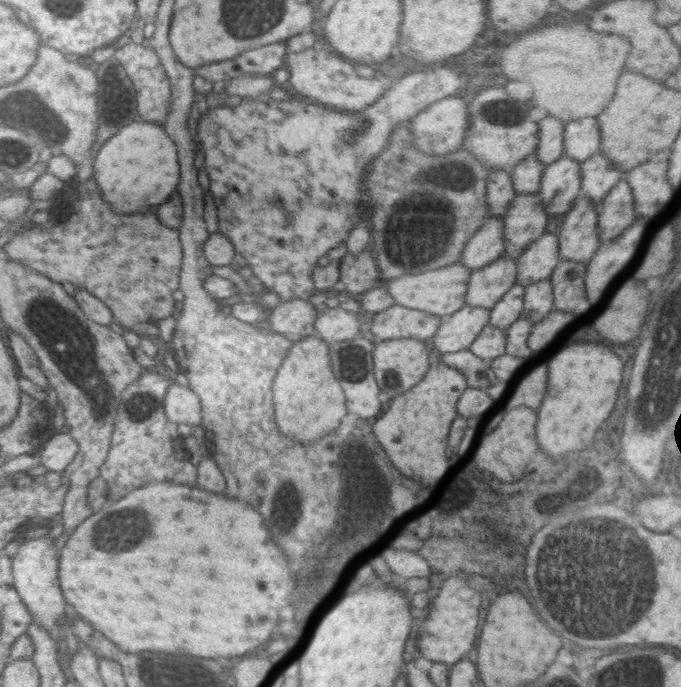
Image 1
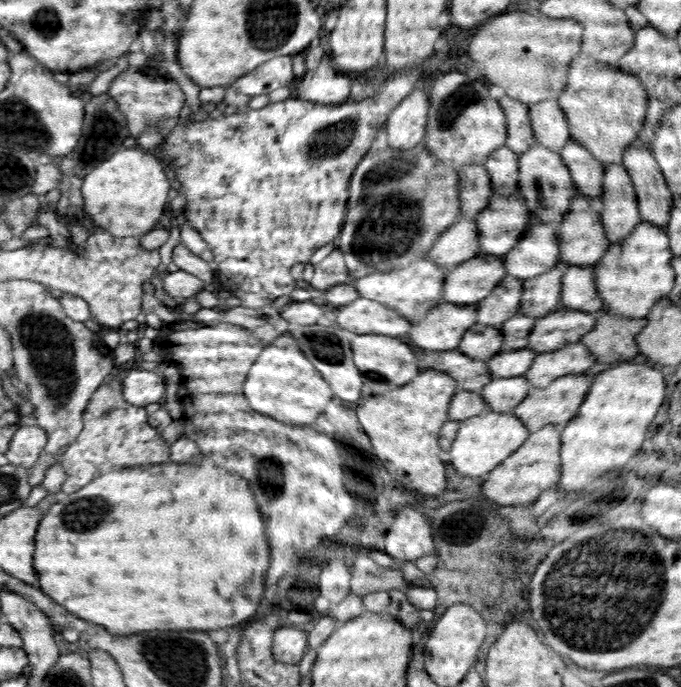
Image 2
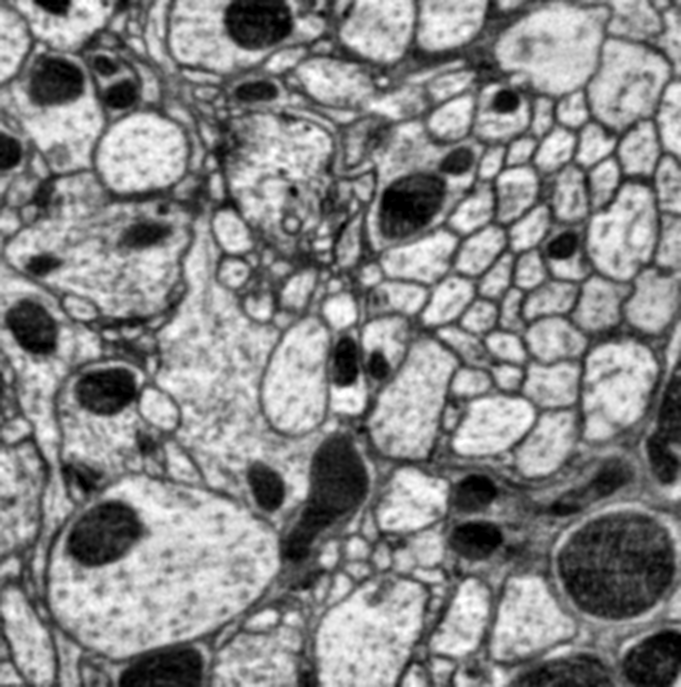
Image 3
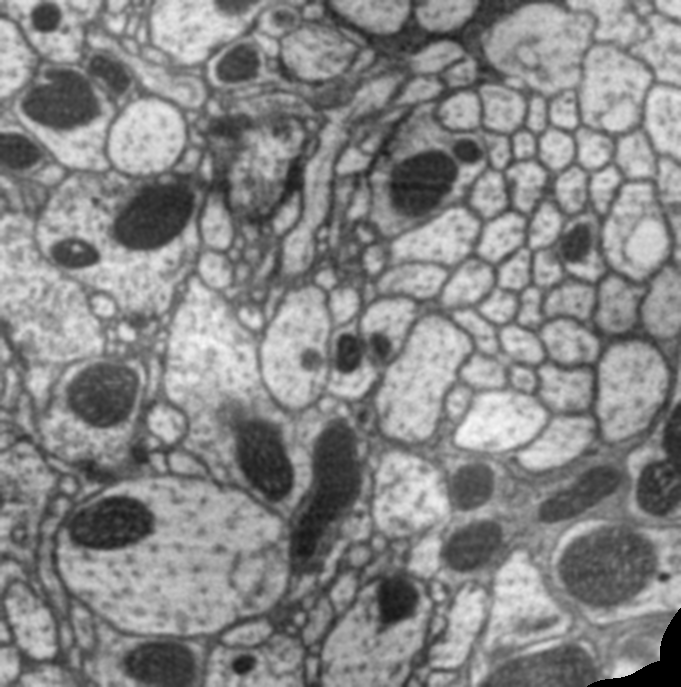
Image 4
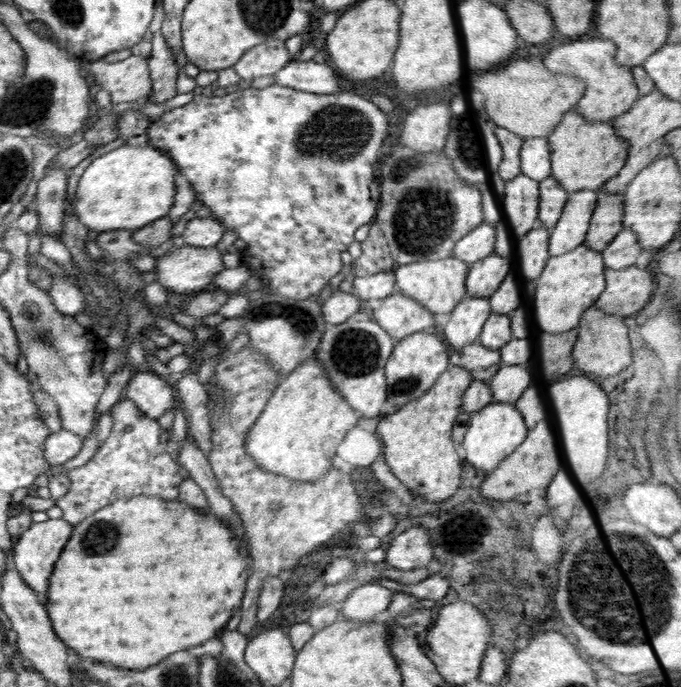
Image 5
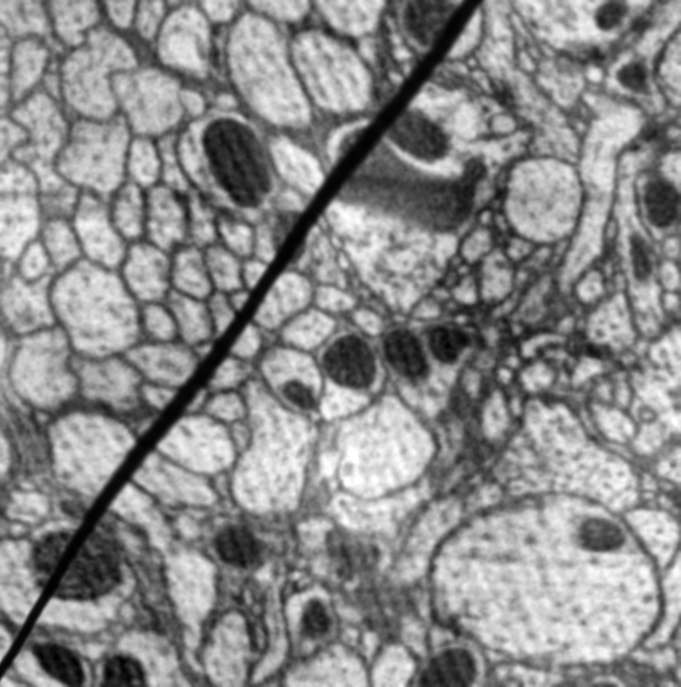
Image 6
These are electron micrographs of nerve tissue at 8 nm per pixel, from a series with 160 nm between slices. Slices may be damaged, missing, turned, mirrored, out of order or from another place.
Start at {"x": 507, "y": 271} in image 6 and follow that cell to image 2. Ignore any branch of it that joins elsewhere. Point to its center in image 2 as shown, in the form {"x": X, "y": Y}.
{"x": 180, "y": 284}

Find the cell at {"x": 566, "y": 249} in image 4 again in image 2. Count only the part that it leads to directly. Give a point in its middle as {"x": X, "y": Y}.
{"x": 579, "y": 290}

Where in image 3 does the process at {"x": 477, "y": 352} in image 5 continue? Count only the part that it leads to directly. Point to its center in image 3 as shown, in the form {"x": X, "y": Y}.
{"x": 471, "y": 350}

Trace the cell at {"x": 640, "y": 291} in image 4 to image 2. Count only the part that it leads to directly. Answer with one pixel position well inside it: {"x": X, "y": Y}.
{"x": 612, "y": 340}

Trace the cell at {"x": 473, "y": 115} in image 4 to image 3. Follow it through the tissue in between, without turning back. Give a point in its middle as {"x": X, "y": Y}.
{"x": 452, "y": 121}

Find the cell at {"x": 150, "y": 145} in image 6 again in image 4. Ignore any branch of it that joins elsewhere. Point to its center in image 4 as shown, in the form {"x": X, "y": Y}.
{"x": 564, "y": 111}

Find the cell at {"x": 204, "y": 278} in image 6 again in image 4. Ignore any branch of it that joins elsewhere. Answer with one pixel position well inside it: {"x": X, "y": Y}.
{"x": 547, "y": 222}

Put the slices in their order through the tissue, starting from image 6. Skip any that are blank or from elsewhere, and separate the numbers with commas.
6, 5, 2, 1, 3, 4

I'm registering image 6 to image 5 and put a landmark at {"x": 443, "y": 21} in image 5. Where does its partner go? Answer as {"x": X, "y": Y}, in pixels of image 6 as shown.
{"x": 245, "y": 28}

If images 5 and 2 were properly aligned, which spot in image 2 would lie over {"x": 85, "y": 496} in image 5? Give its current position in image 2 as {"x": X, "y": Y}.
{"x": 66, "y": 477}

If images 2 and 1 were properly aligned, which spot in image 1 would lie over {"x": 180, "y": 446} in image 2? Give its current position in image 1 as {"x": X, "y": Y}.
{"x": 205, "y": 480}

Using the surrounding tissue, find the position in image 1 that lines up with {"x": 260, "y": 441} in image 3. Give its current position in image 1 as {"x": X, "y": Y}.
{"x": 281, "y": 429}

